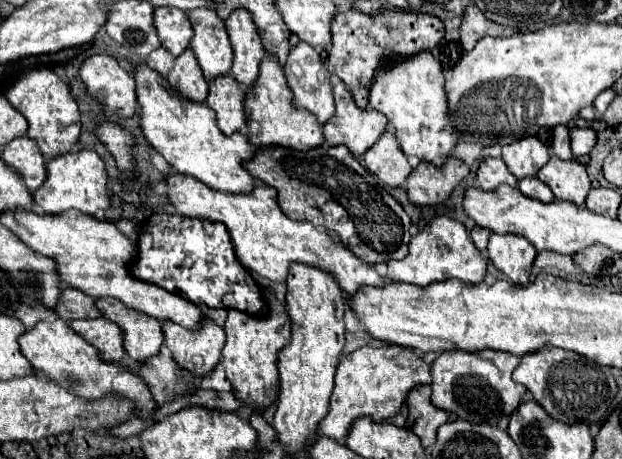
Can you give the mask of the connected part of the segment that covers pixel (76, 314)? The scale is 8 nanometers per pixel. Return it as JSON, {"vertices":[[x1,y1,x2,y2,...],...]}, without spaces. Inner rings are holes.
{"vertices":[[64,288,60,292,60,300,54,308,54,312,66,320,66,322,74,322,74,320,92,320,98,318,98,310,94,310,94,298,82,294,80,290,72,290,72,288]]}

